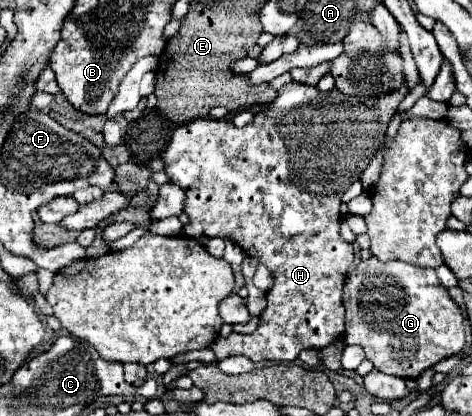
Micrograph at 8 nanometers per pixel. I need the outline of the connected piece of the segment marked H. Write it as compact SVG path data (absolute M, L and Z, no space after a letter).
M288 83L278 91L278 97L268 105L266 111L258 113L254 117L252 123L244 125L242 129L234 127L230 121L222 121L222 119L196 119L190 121L182 127L178 127L162 155L164 163L166 163L166 173L170 177L172 183L176 183L178 187L182 187L186 191L186 207L184 213L190 217L190 223L184 227L184 235L186 237L224 237L234 241L236 245L242 247L242 251L248 257L256 257L260 259L262 265L266 265L272 271L274 277L274 285L272 289L266 293L266 309L260 315L260 325L254 333L250 335L238 335L232 333L230 337L222 339L218 337L212 343L212 351L216 355L216 359L224 359L230 355L246 355L248 359L252 359L254 363L260 361L292 361L298 357L298 353L302 349L324 349L326 345L330 345L332 341L336 341L338 337L344 335L344 305L342 305L342 289L344 289L344 279L348 273L348 267L354 259L354 249L348 241L344 241L340 237L340 205L342 205L342 195L344 191L360 179L362 171L368 167L370 159L374 157L374 153L382 147L382 141L386 137L386 129L390 119L396 115L400 101L406 97L408 87L402 87L394 93L386 93L382 97L346 97L344 93L338 93L338 89L332 91L320 91L316 87L310 85L302 85L302 83Z

